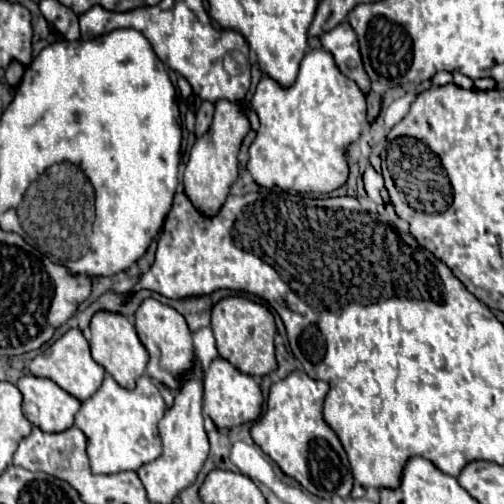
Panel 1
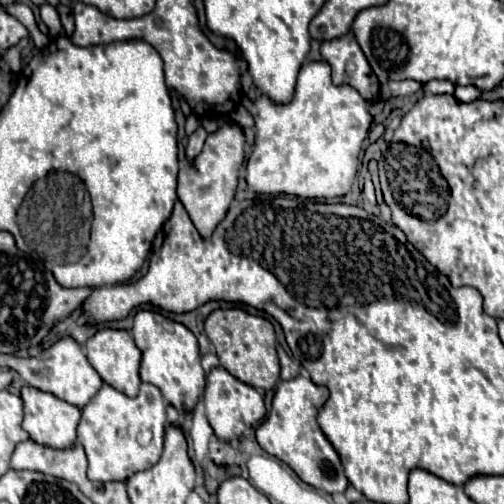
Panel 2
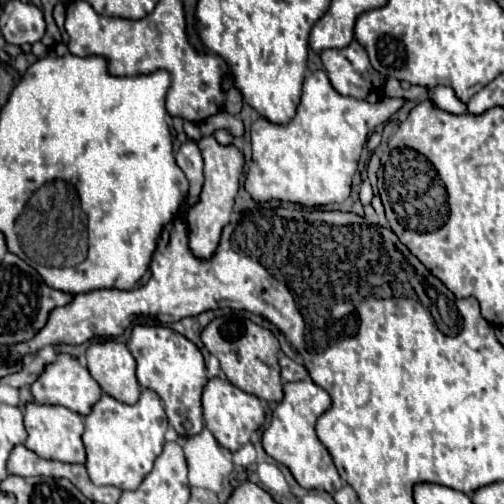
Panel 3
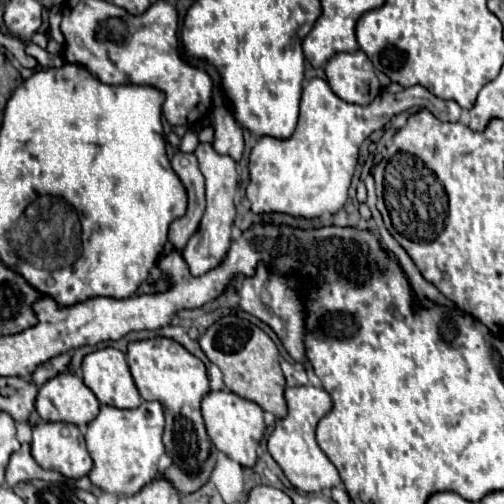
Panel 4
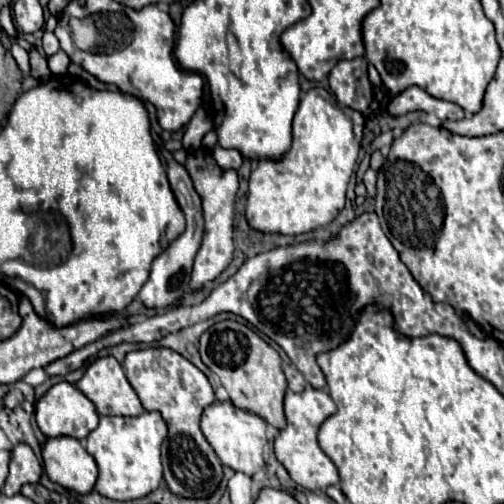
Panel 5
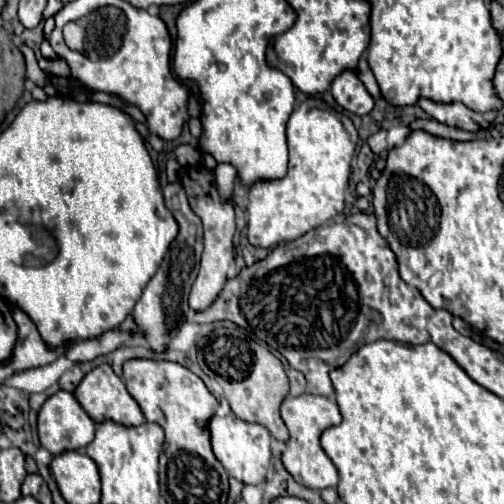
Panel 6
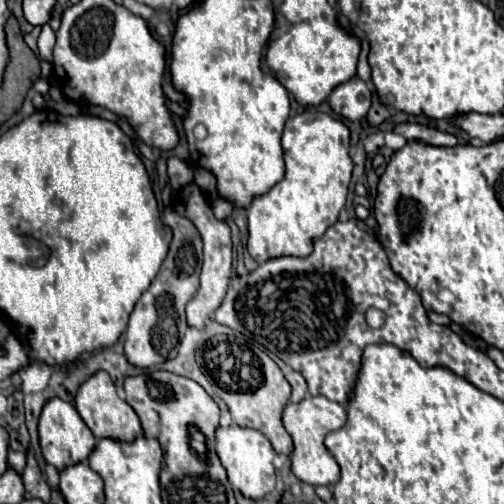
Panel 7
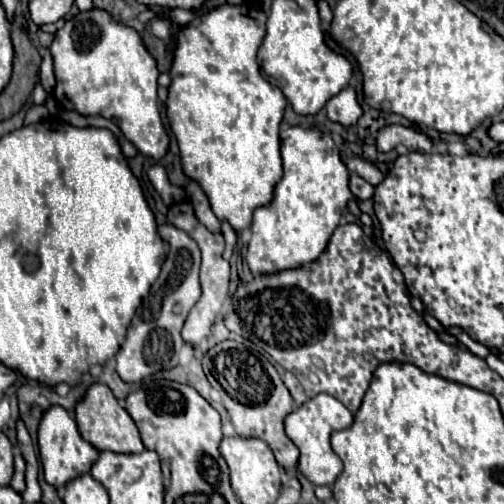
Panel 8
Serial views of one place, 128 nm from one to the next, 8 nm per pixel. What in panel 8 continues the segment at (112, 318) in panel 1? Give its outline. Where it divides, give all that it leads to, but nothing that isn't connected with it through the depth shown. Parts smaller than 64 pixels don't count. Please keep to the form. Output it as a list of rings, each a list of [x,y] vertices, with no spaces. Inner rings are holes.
[[[92,384],[84,398],[76,404],[74,418],[78,422],[78,430],[96,450],[112,450],[112,452],[142,452],[144,444],[140,440],[140,432],[132,420],[132,416],[120,406],[116,396],[106,384]]]

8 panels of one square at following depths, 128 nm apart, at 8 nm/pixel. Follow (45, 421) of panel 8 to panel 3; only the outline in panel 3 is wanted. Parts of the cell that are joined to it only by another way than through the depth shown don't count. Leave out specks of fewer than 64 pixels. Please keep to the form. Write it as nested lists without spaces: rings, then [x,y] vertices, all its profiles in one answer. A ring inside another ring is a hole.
[[[60,352],[56,356],[54,362],[50,362],[42,374],[36,378],[36,382],[30,386],[32,396],[36,402],[40,404],[62,404],[72,412],[78,412],[80,416],[88,414],[92,404],[96,404],[96,400],[102,396],[102,388],[100,384],[90,376],[90,372],[78,362],[78,358]]]

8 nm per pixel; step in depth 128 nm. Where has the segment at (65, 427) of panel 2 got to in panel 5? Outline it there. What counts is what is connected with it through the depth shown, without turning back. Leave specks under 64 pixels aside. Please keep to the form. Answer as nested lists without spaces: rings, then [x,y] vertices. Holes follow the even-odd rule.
[[[72,436],[48,438],[42,446],[44,470],[52,482],[58,482],[78,494],[94,488],[98,468],[94,458]]]

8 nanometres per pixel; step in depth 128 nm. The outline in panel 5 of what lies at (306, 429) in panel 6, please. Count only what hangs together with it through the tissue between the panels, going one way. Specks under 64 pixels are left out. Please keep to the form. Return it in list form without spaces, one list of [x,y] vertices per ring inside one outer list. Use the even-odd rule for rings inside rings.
[[[306,388],[304,392],[286,390],[284,412],[286,412],[288,426],[284,430],[280,430],[278,438],[274,440],[274,452],[276,452],[278,462],[288,470],[290,478],[306,490],[316,492],[316,490],[326,490],[332,484],[338,484],[340,482],[338,470],[332,464],[332,460],[322,452],[322,448],[318,446],[318,440],[316,440],[320,424],[336,412],[336,404],[328,396],[328,392],[318,390],[318,388]]]

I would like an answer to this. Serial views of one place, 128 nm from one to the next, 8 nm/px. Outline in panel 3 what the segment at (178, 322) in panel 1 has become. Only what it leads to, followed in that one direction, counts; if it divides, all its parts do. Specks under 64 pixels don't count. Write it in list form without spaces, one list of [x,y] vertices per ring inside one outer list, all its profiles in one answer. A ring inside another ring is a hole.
[[[136,324],[130,336],[130,352],[136,358],[136,376],[140,386],[154,390],[166,408],[170,426],[182,436],[194,436],[202,430],[202,390],[208,382],[204,358],[198,346],[186,336],[162,324]]]

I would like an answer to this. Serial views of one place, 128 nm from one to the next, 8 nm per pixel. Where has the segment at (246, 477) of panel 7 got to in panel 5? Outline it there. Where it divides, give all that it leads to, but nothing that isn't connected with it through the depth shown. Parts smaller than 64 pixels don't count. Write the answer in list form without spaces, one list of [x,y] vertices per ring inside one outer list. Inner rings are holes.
[[[214,402],[202,414],[202,432],[224,466],[230,466],[236,472],[244,472],[248,476],[256,474],[264,466],[264,446],[266,446],[266,420],[234,406],[232,402]]]

